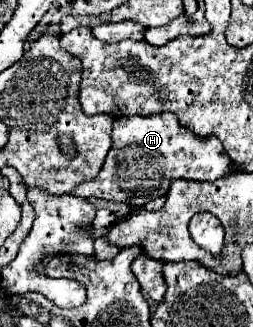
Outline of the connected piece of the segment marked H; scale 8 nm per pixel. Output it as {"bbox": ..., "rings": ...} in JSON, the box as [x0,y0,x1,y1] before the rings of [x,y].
{"bbox":[72,112,234,206],"rings":[[[170,112],[156,116],[118,118],[114,120],[111,138],[112,148],[98,178],[76,186],[76,190],[72,190],[74,196],[96,196],[112,202],[144,206],[146,202],[164,196],[176,178],[216,182],[218,178],[226,178],[234,172],[232,160],[228,154],[224,154],[224,146],[216,136],[196,138],[192,132],[180,126],[176,116]]]}

